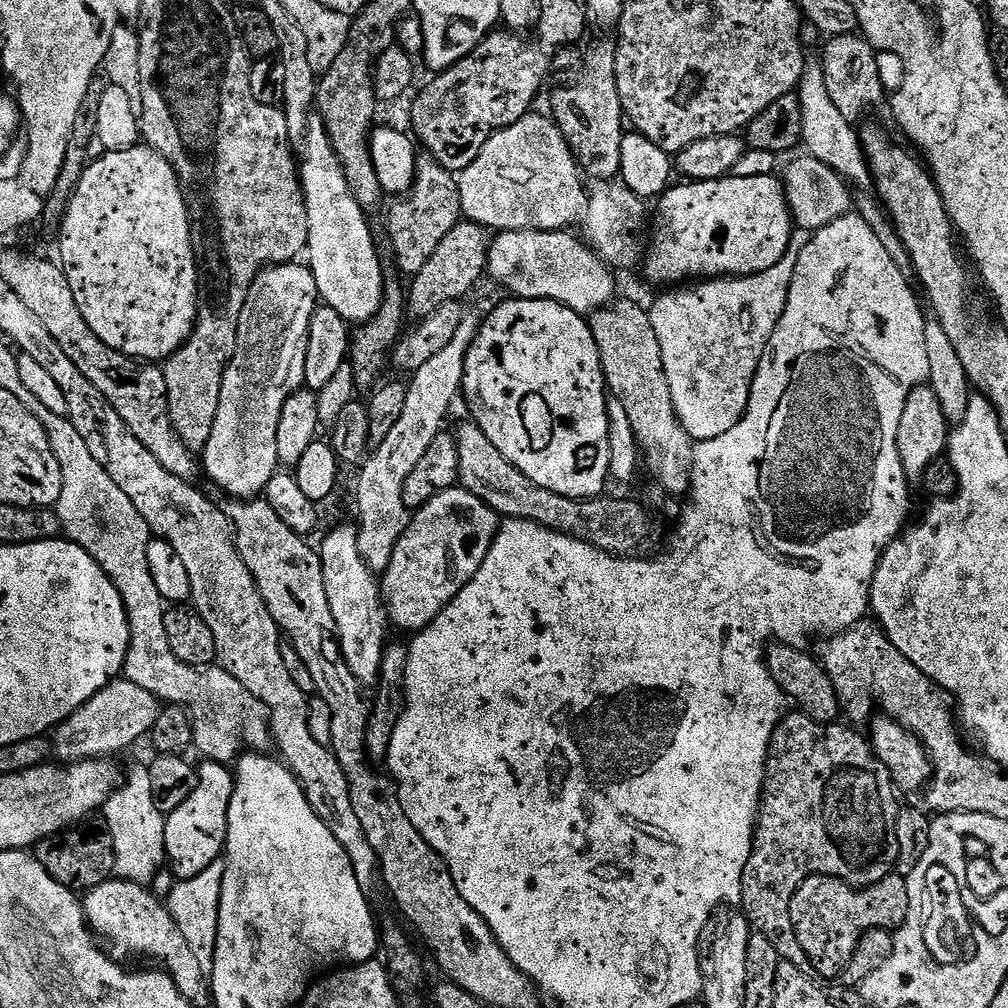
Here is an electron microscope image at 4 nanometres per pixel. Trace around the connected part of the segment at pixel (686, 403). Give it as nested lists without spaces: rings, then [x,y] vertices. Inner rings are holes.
[[[789,254],[765,272],[759,272],[757,276],[734,276],[731,278],[708,278],[703,282],[693,283],[691,286],[681,287],[679,290],[668,290],[665,296],[660,296],[653,302],[652,308],[648,312],[650,322],[654,326],[654,334],[658,334],[658,346],[662,346],[662,366],[666,374],[666,382],[670,384],[670,398],[674,402],[676,417],[680,419],[680,425],[686,430],[686,434],[694,442],[702,440],[713,440],[722,434],[726,434],[737,422],[744,417],[745,410],[748,409],[748,399],[752,393],[752,383],[756,377],[758,366],[762,362],[762,354],[786,310],[786,302],[790,294],[790,282],[794,278],[794,266],[796,265],[795,255]]]

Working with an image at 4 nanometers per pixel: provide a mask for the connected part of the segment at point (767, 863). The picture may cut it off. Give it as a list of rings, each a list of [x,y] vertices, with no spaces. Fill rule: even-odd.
[[[785,715],[772,735],[764,792],[760,795],[760,810],[756,814],[756,836],[752,839],[750,862],[746,862],[746,870],[742,874],[740,904],[743,915],[748,917],[751,931],[770,938],[781,961],[804,970],[809,967],[810,961],[801,952],[796,931],[792,928],[792,895],[811,876],[845,880],[853,884],[853,889],[859,890],[893,875],[898,803],[891,776],[876,759],[871,743],[865,737],[863,740],[855,727],[843,728],[840,722],[820,724],[806,715],[795,715]]]

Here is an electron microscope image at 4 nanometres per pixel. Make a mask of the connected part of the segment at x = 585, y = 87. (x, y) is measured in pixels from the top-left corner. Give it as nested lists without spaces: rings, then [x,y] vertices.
[[[596,40],[589,48],[583,49],[584,69],[576,84],[569,88],[556,88],[552,96],[551,119],[555,120],[558,130],[564,135],[568,149],[574,154],[581,173],[592,182],[612,182],[620,175],[622,162],[622,138],[626,135],[626,117],[618,94],[616,81],[616,40]]]

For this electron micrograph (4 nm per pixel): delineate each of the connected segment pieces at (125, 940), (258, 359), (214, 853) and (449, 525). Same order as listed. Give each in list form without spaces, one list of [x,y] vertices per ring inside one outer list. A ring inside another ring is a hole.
[[[113,878],[102,886],[90,889],[83,897],[82,903],[89,928],[113,960],[157,960],[160,963],[157,965],[172,977],[189,1005],[209,1003],[210,984],[206,979],[205,965],[204,968],[200,965],[191,942],[184,937],[183,930],[168,913],[168,904],[163,899],[156,897],[143,884]]]
[[[299,263],[281,264],[265,268],[250,286],[246,306],[238,318],[236,353],[228,364],[222,382],[222,398],[218,402],[218,418],[210,442],[202,453],[202,472],[209,476],[226,495],[240,502],[259,497],[267,489],[270,478],[278,470],[278,418],[288,396],[301,391],[306,370],[306,346],[310,322],[318,307],[320,295],[311,268]]]
[[[204,760],[196,769],[197,788],[184,804],[166,816],[164,822],[164,854],[167,867],[177,881],[191,882],[198,874],[205,872],[215,860],[221,859],[228,843],[228,811],[234,794],[236,778],[227,764]]]
[[[459,486],[423,504],[409,519],[390,566],[382,573],[384,611],[391,627],[415,634],[432,624],[478,574],[501,523],[501,517],[482,498]]]

